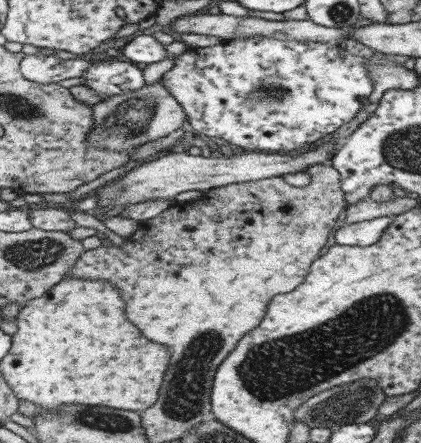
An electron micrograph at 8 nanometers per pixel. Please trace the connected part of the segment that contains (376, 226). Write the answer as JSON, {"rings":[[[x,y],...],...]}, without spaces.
{"rings":[[[392,216],[375,217],[368,221],[342,226],[335,232],[334,244],[354,247],[373,245],[391,221]]]}

